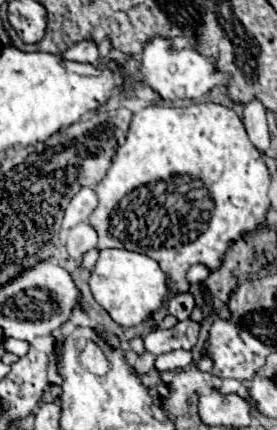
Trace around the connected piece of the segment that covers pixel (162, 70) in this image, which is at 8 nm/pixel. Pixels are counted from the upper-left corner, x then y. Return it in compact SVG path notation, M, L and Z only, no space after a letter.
M154 38L146 44L142 54L142 68L140 68L140 84L152 88L166 100L198 100L214 86L224 86L226 76L216 70L210 58L200 56L198 52L184 48L180 52L172 50L172 42L166 38Z

